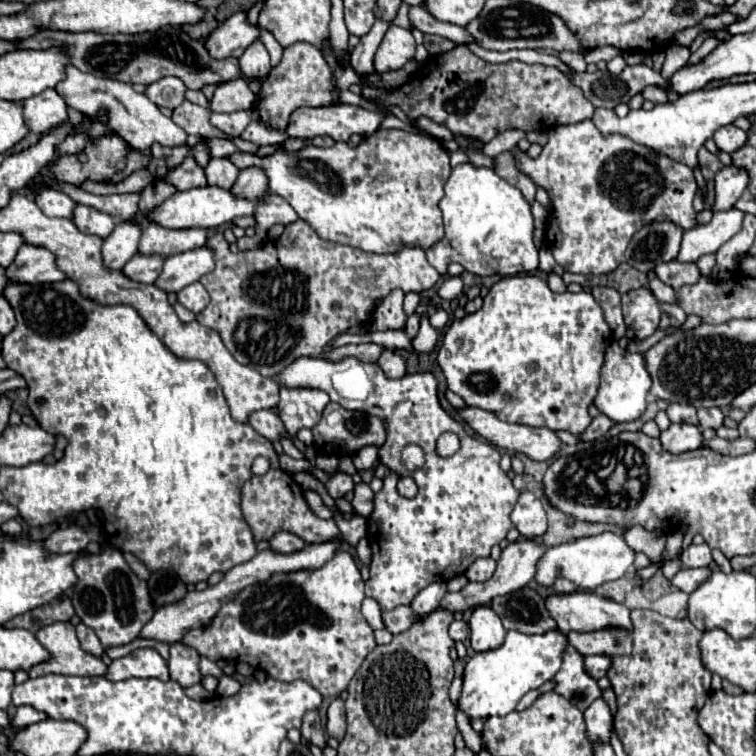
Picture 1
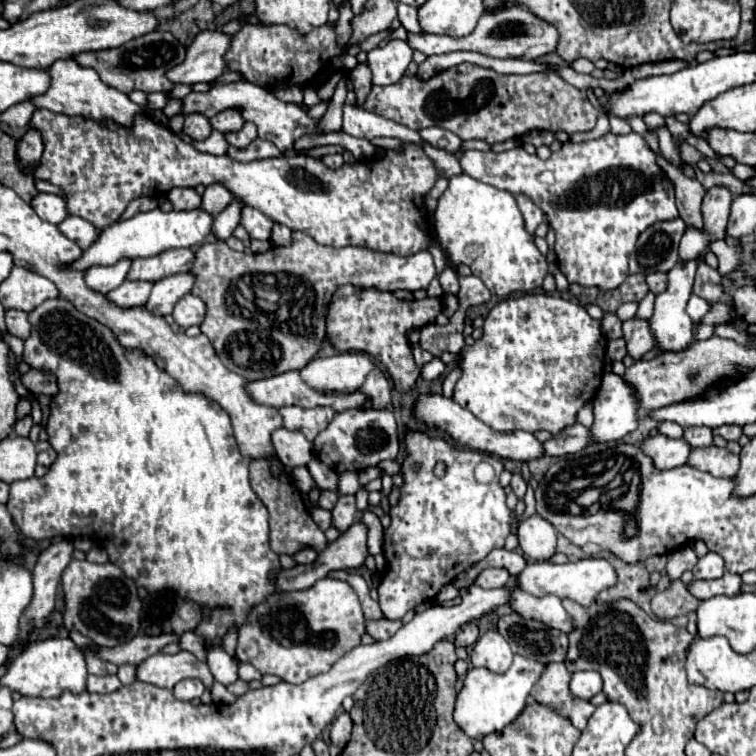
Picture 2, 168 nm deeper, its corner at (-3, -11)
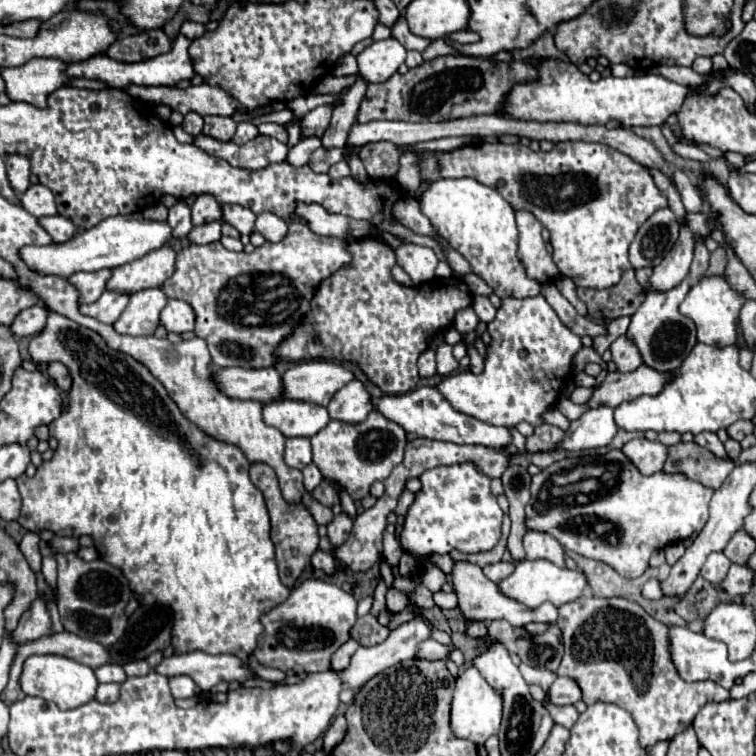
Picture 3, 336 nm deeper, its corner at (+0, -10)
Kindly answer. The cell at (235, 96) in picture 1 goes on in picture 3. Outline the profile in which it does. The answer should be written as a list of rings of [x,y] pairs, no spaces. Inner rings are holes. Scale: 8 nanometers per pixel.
[[[204,116],[204,130],[202,134],[228,142],[234,138],[236,132],[236,122],[232,118],[224,118],[224,116]]]

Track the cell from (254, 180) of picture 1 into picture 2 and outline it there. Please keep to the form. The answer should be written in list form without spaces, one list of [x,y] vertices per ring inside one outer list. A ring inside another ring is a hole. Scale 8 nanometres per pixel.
[[[233,199],[231,205],[227,205],[221,213],[219,213],[219,223],[215,223],[215,235],[219,239],[227,239],[235,227],[241,223],[241,209],[243,209],[243,201],[241,199]]]

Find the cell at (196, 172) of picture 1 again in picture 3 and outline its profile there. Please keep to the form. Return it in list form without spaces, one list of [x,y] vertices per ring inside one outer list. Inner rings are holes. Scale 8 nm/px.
[[[180,200],[176,206],[170,208],[166,222],[168,222],[168,226],[172,228],[172,236],[176,236],[176,238],[188,236],[188,232],[192,230],[190,206],[188,206],[184,200]]]

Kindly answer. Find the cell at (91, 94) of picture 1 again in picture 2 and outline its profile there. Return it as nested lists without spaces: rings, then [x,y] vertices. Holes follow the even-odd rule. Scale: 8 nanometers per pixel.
[[[59,59],[59,63],[53,63],[53,67],[49,69],[49,75],[51,75],[51,91],[47,91],[47,95],[41,95],[39,99],[31,99],[31,103],[37,109],[49,109],[53,113],[63,113],[63,115],[79,115],[85,119],[93,119],[99,125],[115,123],[125,129],[131,129],[135,117],[145,113],[125,93],[107,87],[99,79],[99,75],[95,75],[95,71],[79,67],[73,59]]]

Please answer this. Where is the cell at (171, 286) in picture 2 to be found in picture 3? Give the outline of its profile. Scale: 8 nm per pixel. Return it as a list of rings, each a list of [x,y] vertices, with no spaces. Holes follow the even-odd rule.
[[[148,288],[130,296],[126,310],[114,322],[114,330],[118,334],[132,336],[148,336],[154,334],[160,320],[160,310],[166,306],[168,298],[162,288]]]

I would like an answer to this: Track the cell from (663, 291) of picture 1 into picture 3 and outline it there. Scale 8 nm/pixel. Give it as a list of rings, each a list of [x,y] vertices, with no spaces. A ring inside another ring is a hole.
[[[704,276],[698,284],[690,288],[684,302],[680,304],[680,312],[696,322],[698,328],[698,342],[714,346],[714,348],[726,348],[734,346],[738,342],[738,324],[740,324],[740,310],[748,302],[744,294],[734,290],[726,276]]]

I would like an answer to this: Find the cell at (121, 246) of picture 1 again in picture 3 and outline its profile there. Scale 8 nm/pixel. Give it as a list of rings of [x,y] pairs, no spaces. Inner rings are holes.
[[[98,270],[98,272],[76,272],[68,278],[72,286],[78,288],[82,304],[92,304],[100,298],[100,294],[106,290],[106,282],[110,278],[110,270]]]

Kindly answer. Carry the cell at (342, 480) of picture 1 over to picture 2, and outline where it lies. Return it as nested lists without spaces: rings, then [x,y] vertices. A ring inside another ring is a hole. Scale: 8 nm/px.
[[[355,495],[339,497],[339,501],[331,513],[333,513],[333,527],[337,527],[339,531],[347,531],[355,523],[355,515],[357,515]]]

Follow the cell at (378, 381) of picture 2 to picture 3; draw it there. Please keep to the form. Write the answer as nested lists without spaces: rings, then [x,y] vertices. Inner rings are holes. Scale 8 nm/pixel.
[[[360,380],[348,382],[344,388],[340,388],[332,396],[332,400],[328,404],[330,418],[342,420],[342,422],[348,422],[348,424],[362,422],[370,412],[372,412],[370,394],[366,392],[366,388]]]

